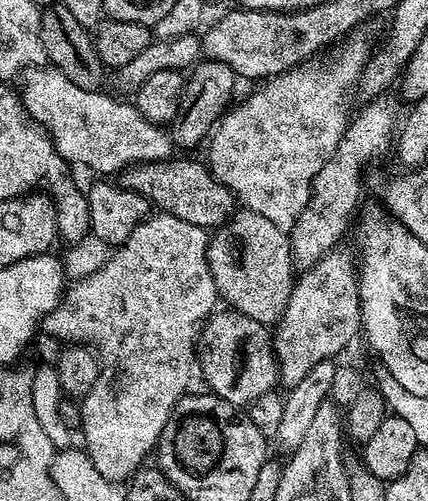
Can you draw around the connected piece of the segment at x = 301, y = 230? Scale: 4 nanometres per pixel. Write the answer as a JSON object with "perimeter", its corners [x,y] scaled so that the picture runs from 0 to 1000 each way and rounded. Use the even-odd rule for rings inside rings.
{"perimeter":[[[900,196],[864,198],[855,206],[862,210],[836,232],[832,226],[818,238],[783,307],[773,307],[773,315],[755,323],[745,347],[736,347],[731,387],[673,465],[685,523],[696,537],[736,531],[762,507],[794,489],[787,485],[794,483],[797,469],[813,459],[815,437],[843,399],[843,341],[853,327],[867,325],[888,303],[900,303],[907,295],[911,301],[923,248],[918,255],[918,216],[904,202]]]}

